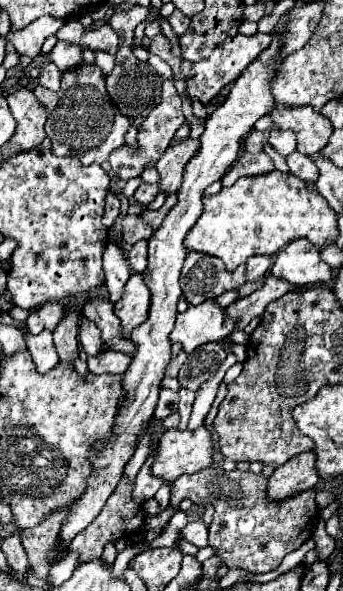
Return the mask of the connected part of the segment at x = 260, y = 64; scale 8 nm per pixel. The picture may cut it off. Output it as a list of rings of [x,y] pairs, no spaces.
[[[274,37],[272,45],[262,51],[262,55],[250,65],[246,67],[246,71],[238,77],[238,81],[232,85],[228,99],[206,119],[206,131],[202,133],[200,141],[200,149],[194,155],[194,159],[190,159],[190,163],[186,165],[184,171],[184,183],[180,187],[180,195],[178,195],[178,203],[176,207],[166,215],[166,219],[162,221],[162,225],[154,231],[154,235],[148,239],[148,267],[144,271],[144,283],[150,289],[152,297],[150,297],[150,311],[148,311],[148,319],[138,325],[130,339],[136,345],[136,355],[128,367],[128,371],[124,373],[122,379],[122,395],[118,401],[118,411],[116,411],[116,419],[112,425],[112,433],[106,439],[102,449],[92,447],[88,453],[88,461],[92,465],[92,473],[86,479],[86,491],[72,503],[68,517],[62,523],[60,535],[64,541],[60,541],[58,549],[50,551],[50,561],[54,561],[68,545],[70,541],[86,527],[92,523],[94,517],[98,517],[98,513],[102,511],[104,503],[108,501],[108,497],[112,495],[114,487],[120,483],[122,471],[126,467],[126,463],[130,461],[130,457],[134,455],[138,441],[142,437],[142,433],[146,431],[148,421],[152,419],[152,413],[156,409],[156,401],[158,401],[158,391],[160,391],[160,381],[164,377],[164,371],[172,359],[172,351],[170,351],[170,331],[174,327],[174,319],[176,319],[176,303],[180,299],[180,285],[178,285],[178,277],[180,277],[180,269],[184,265],[186,259],[186,247],[182,247],[186,233],[194,227],[194,223],[198,221],[198,217],[204,211],[202,205],[202,193],[208,185],[212,185],[214,181],[220,181],[224,177],[224,173],[228,171],[228,167],[238,159],[238,149],[240,149],[240,139],[244,135],[248,135],[248,131],[252,129],[252,125],[264,117],[270,107],[274,105],[274,97],[270,95],[270,75],[274,75],[274,67],[276,61],[272,63],[272,59],[278,53],[278,37]]]

